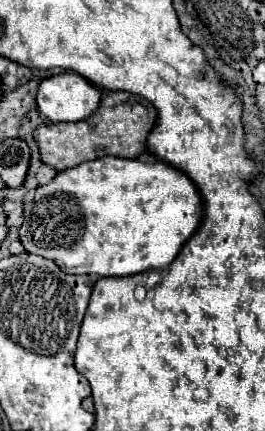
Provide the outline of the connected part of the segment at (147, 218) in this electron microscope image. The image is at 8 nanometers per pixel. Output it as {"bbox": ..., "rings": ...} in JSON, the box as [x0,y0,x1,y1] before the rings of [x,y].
{"bbox":[20,157,202,277],"rings":[[[100,157],[78,167],[58,171],[56,177],[34,191],[32,201],[24,205],[24,223],[20,243],[32,253],[56,261],[60,269],[72,275],[124,277],[146,269],[168,267],[186,239],[198,229],[202,217],[202,199],[194,183],[182,171],[166,163],[142,163],[136,159]]]}

